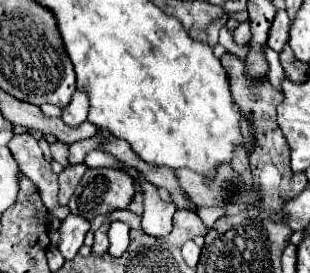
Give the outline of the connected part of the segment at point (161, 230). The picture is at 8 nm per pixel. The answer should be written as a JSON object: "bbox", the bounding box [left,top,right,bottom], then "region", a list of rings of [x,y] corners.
{"bbox":[124,167,176,237],"region":[[[124,167],[126,173],[130,173],[134,179],[140,177],[140,183],[144,187],[144,213],[142,213],[142,231],[152,237],[168,237],[172,233],[172,217],[176,211],[176,205],[168,205],[158,197],[158,189],[150,185],[136,169]]]}

